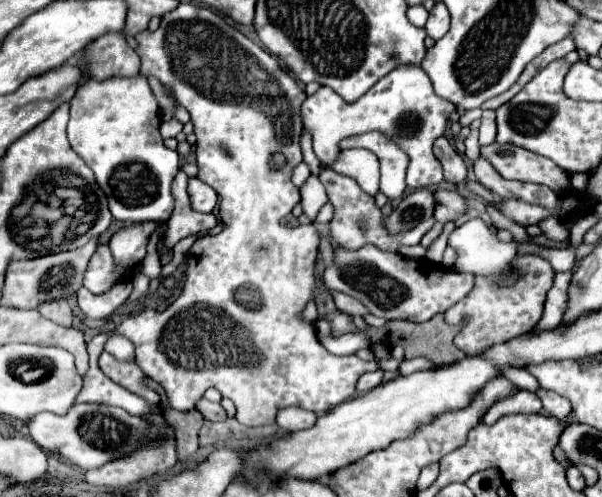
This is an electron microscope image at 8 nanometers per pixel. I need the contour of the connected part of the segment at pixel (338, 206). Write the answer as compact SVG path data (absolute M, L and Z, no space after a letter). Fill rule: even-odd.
M323 169L319 173L319 177L321 177L321 183L327 189L329 201L335 207L335 215L329 223L329 235L335 239L335 243L341 243L341 247L363 247L365 243L371 243L379 249L383 249L383 251L395 251L397 245L417 245L421 241L421 237L435 223L435 219L425 219L425 223L419 223L409 233L391 235L385 227L381 209L375 205L375 199L371 195L365 195L365 191L361 191L361 187L353 179L345 177L345 175L339 175L333 169ZM357 223L363 225L363 227L357 227Z

